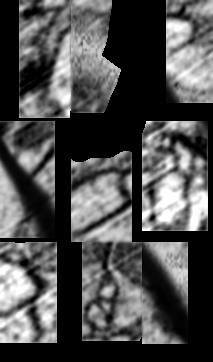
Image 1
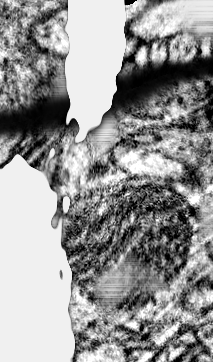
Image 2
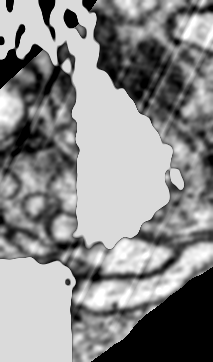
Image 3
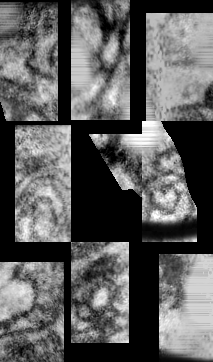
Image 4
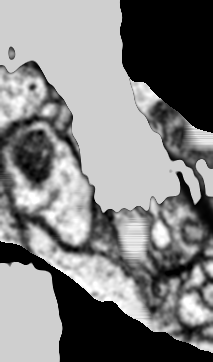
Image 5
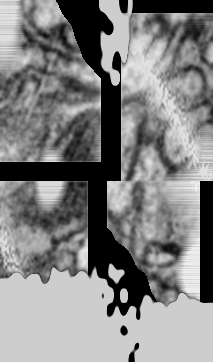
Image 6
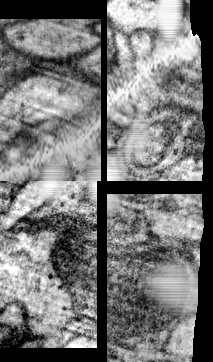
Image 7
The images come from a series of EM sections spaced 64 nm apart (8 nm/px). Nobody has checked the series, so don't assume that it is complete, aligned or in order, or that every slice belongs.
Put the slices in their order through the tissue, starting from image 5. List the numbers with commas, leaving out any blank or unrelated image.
5, 1, 3, 6, 4, 7, 2

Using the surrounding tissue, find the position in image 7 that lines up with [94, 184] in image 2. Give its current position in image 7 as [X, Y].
[92, 203]

